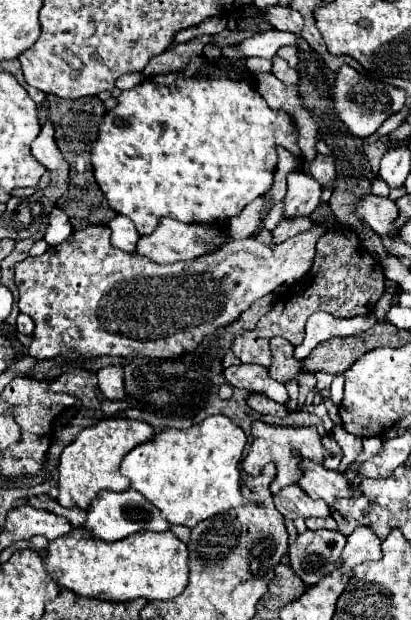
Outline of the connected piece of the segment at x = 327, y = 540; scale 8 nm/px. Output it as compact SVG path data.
M306 530L290 546L290 566L306 582L316 584L328 576L328 564L338 564L346 536L336 530Z

